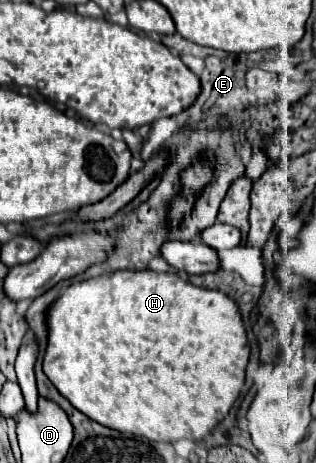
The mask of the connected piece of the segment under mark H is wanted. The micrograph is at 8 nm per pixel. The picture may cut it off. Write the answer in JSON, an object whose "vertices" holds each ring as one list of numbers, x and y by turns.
{"vertices":[[117,271,113,275,103,275,103,277,75,283,57,299,57,303,51,305,47,313,47,323,49,323,49,343,43,359,43,371,49,377,49,381,75,409,85,413,89,419,121,433,133,433,137,437,145,437,149,441,161,441,161,443,173,443,179,439,203,441,229,415,233,403,237,401,245,385,245,369,247,369,251,349,249,349,245,321,241,317,237,303,221,291,195,287,183,277,179,277,177,273]]}

